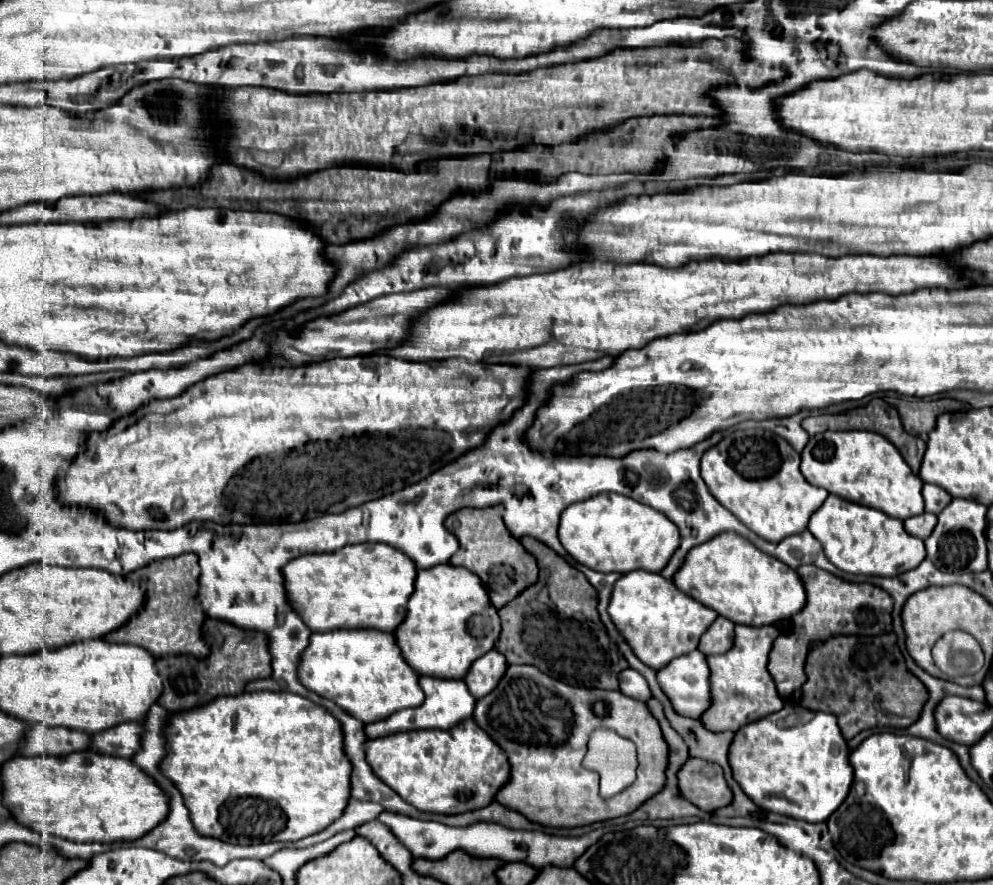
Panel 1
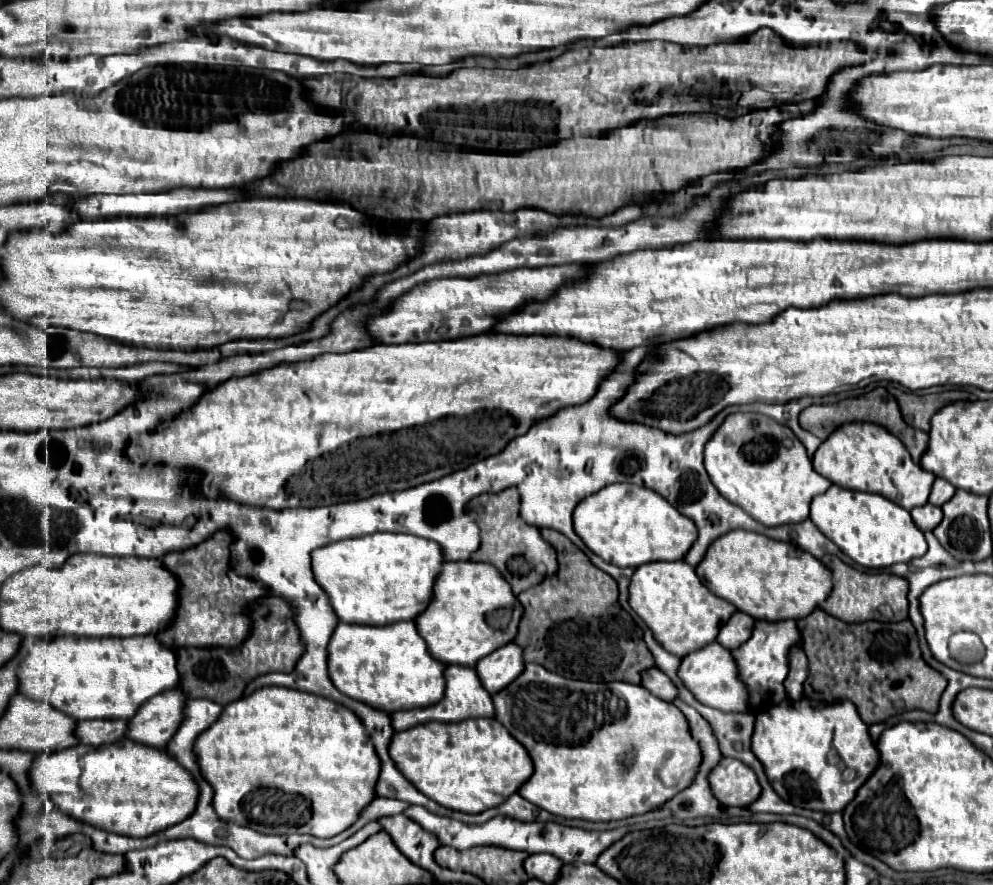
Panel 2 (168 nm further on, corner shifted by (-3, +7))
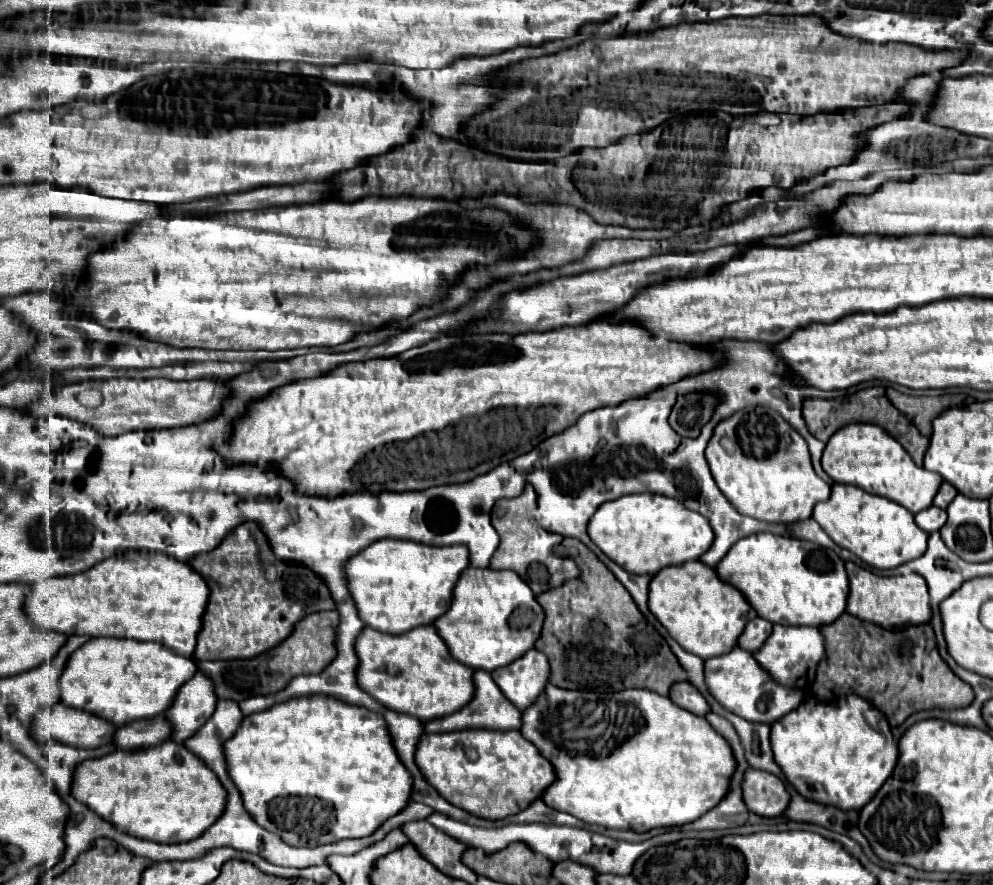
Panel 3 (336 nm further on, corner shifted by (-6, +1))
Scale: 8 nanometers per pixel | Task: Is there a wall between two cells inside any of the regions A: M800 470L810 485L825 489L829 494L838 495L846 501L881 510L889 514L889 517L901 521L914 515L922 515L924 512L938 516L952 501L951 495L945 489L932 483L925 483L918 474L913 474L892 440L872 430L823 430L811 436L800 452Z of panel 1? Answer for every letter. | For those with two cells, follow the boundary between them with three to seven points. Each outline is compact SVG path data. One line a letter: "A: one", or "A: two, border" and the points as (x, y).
A: two, border (923, 482), (921, 485), (921, 495), (924, 511)

